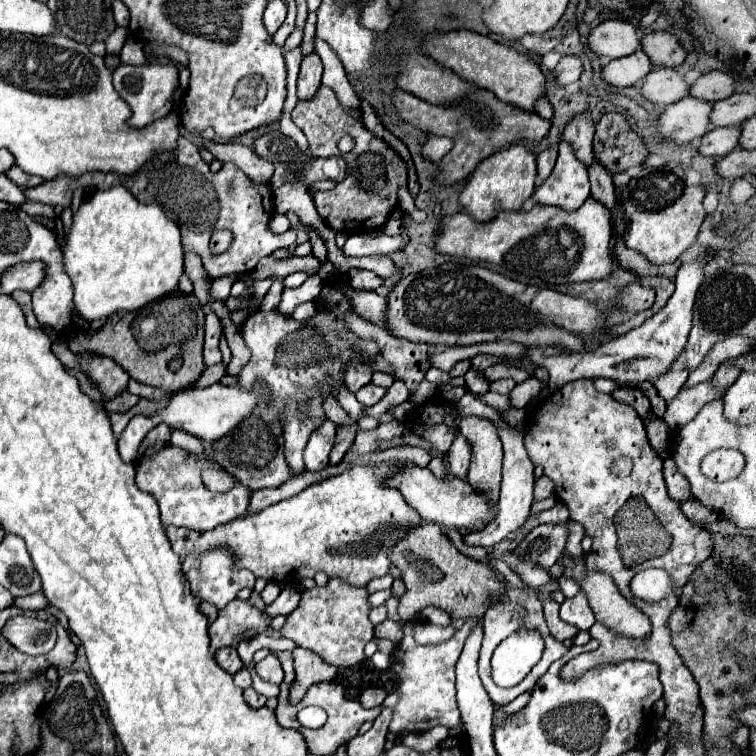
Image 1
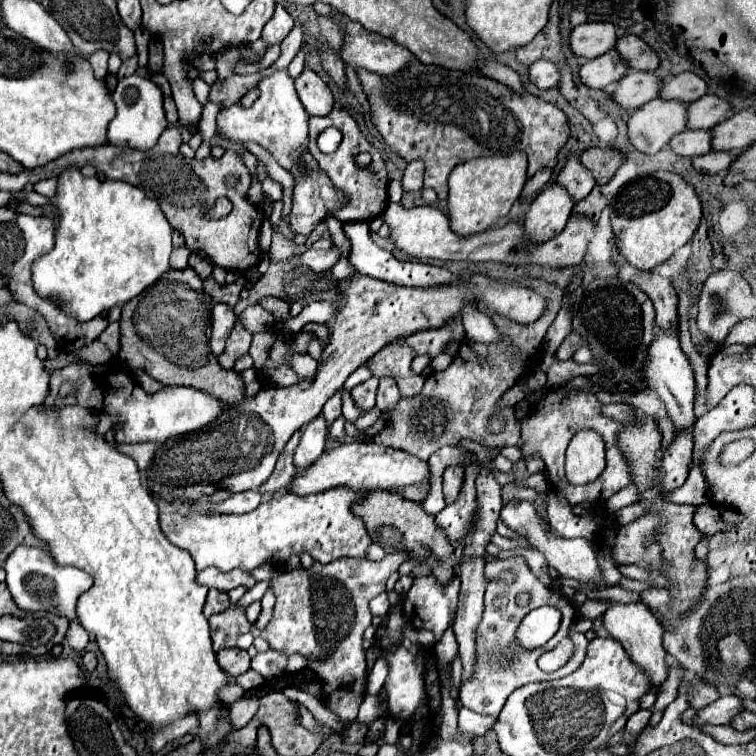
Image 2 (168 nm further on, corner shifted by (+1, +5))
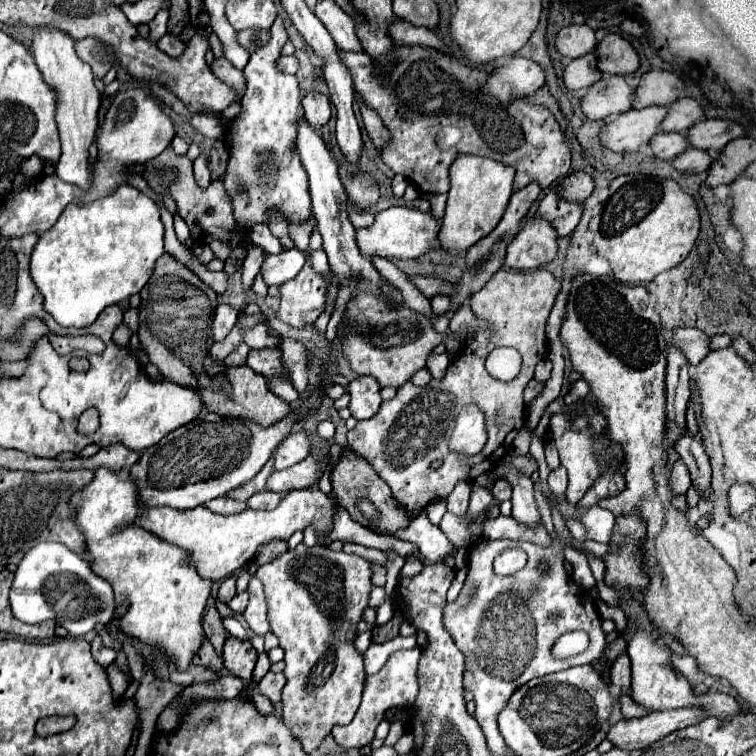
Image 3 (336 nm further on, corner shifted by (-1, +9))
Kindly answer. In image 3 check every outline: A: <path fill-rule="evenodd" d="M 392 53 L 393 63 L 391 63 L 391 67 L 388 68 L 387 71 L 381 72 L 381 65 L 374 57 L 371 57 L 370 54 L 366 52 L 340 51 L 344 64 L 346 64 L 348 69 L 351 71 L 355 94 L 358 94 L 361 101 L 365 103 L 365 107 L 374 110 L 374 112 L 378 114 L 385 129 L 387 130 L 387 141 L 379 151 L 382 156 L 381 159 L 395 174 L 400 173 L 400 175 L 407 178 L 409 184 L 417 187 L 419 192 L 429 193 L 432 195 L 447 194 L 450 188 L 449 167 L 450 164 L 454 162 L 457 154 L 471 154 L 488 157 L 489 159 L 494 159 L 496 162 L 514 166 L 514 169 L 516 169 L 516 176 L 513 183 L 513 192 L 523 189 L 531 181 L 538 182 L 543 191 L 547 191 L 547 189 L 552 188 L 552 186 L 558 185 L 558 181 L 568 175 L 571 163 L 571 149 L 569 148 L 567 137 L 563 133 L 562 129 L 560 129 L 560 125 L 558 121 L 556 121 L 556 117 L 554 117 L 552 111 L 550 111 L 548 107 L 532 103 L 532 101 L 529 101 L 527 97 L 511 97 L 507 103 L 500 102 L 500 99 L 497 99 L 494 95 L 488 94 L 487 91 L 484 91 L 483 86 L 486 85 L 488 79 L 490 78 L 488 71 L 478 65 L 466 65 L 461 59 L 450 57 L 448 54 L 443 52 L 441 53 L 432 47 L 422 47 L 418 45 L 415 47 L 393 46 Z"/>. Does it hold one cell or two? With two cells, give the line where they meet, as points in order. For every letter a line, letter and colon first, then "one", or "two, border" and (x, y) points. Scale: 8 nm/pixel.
A: one

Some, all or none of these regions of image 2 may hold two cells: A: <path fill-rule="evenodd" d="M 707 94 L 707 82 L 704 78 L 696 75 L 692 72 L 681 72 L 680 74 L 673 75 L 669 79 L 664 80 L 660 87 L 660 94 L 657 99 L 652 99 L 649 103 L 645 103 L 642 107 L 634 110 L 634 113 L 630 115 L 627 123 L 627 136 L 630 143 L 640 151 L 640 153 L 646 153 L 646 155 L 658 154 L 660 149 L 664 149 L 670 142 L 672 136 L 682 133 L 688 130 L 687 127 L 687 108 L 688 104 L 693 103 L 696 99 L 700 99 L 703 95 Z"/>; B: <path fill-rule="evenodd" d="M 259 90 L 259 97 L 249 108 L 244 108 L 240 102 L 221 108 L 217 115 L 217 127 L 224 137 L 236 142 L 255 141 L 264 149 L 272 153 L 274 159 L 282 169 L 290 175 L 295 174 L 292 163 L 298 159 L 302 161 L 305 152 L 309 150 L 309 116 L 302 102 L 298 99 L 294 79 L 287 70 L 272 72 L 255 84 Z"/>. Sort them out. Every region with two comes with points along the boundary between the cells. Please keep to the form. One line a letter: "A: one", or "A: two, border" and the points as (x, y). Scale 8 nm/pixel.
A: two, border (659, 96), (665, 99), (680, 100), (687, 104)
B: one

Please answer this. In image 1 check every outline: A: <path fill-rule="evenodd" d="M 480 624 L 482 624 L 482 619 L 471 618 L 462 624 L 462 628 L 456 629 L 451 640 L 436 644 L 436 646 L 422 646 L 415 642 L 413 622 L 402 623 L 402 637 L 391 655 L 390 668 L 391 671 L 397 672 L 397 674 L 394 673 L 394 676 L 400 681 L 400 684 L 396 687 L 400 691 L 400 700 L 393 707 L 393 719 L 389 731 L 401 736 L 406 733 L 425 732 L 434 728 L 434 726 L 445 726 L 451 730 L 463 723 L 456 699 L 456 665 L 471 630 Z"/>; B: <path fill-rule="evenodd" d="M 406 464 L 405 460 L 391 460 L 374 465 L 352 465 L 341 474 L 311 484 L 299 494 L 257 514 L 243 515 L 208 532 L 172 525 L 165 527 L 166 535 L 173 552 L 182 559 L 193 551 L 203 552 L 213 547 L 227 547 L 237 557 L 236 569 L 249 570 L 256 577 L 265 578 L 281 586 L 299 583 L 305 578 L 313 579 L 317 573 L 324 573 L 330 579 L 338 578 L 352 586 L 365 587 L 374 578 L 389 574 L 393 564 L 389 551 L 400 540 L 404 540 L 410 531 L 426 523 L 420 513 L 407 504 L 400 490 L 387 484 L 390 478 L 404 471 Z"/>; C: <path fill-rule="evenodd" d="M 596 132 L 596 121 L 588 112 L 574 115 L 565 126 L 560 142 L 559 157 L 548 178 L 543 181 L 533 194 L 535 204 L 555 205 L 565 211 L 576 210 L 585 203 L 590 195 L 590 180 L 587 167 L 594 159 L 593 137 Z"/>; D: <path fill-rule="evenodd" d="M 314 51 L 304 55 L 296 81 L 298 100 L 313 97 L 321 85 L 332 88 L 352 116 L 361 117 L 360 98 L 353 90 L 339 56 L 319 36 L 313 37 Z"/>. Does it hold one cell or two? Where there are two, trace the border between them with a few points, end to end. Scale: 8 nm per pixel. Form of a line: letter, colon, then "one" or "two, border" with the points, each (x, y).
A: one
B: one
C: two, border (562, 137), (572, 146), (576, 157), (586, 167)
D: two, border (314, 50), (323, 66), (322, 84)

